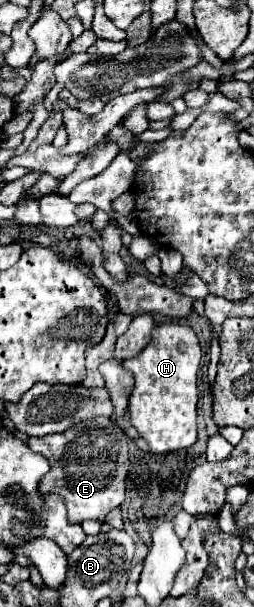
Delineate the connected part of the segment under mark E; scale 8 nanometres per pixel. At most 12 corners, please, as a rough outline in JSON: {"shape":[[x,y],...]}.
{"shape":[[109,418],[29,438],[69,522],[125,500],[127,436]]}

